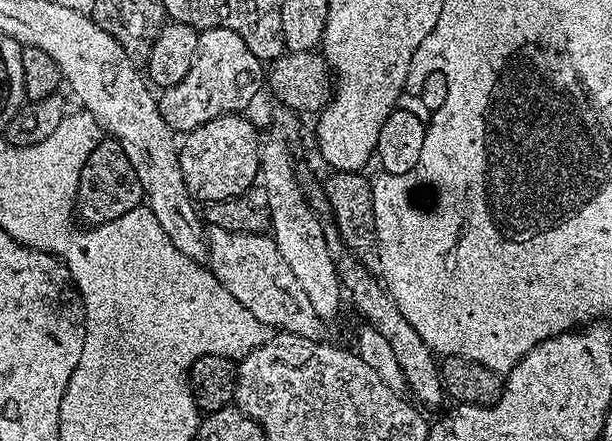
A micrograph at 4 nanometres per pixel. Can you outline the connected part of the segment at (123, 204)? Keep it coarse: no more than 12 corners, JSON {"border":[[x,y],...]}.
{"border":[[113,138],[81,168],[78,216],[89,226],[144,201],[135,169]]}

